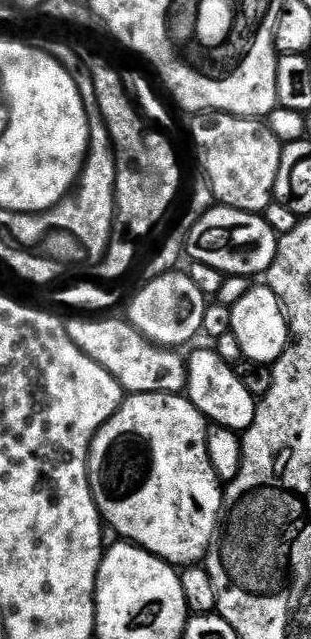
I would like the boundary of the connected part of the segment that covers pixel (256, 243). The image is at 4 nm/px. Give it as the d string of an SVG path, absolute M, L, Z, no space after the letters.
M216 204L189 230L191 234L185 237L186 256L232 277L254 279L258 273L259 276L266 274L279 250L280 234L269 227L266 216L237 211L227 205Z

